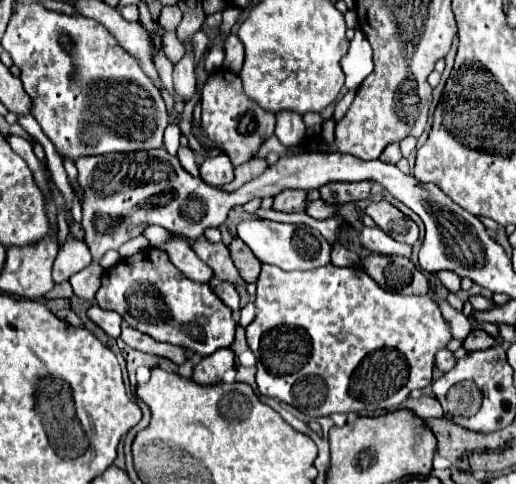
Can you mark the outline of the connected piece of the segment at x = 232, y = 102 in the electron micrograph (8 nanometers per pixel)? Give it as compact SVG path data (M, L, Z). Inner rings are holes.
M220 69L218 73L210 75L202 89L202 121L200 129L206 139L212 141L214 149L220 149L224 155L230 157L232 165L242 165L256 155L260 145L274 135L274 113L264 111L254 101L246 99L242 93L242 81L238 73L228 69Z

